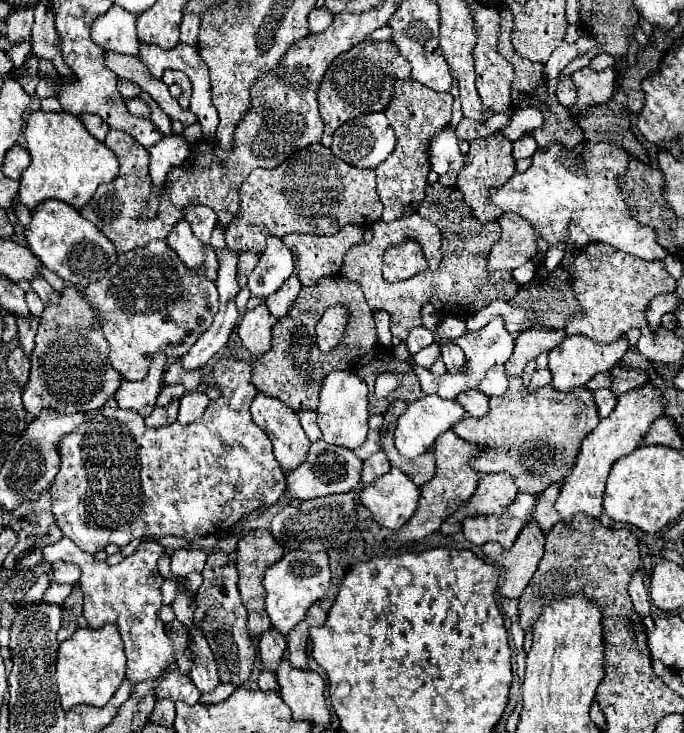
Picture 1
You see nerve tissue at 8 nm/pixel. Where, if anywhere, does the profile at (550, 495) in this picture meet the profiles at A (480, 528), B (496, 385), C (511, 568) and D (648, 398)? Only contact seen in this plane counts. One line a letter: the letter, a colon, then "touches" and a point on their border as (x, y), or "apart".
A: touches (535, 505)
B: apart
C: touches (538, 524)
D: touches (554, 503)

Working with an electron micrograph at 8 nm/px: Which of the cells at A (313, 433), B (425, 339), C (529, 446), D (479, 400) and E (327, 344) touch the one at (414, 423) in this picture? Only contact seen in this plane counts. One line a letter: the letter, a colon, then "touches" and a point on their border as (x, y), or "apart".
A: apart
B: apart
C: touches (459, 420)
D: touches (463, 407)
E: apart

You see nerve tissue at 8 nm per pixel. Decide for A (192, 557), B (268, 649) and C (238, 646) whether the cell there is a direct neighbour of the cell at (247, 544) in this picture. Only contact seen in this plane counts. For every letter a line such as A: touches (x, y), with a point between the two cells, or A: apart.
A: apart
B: touches (265, 632)
C: touches (241, 598)

